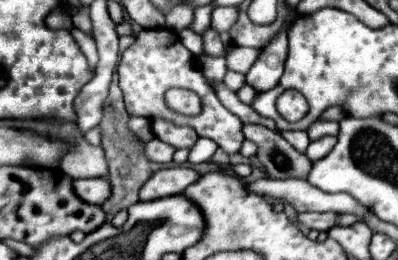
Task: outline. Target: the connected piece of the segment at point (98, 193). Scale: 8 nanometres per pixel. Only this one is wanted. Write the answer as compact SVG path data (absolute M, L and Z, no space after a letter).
M104 176L74 180L74 192L88 204L104 204L112 194L112 186Z

